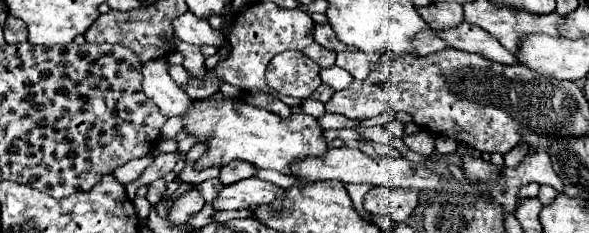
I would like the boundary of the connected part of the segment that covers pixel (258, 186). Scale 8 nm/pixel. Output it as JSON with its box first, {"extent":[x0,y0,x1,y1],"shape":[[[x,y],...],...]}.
{"extent":[212,176,282,210],"shape":[[[252,176],[252,178],[238,180],[230,186],[224,186],[212,204],[214,210],[242,210],[260,204],[270,204],[280,196],[282,196],[282,188]]]}

